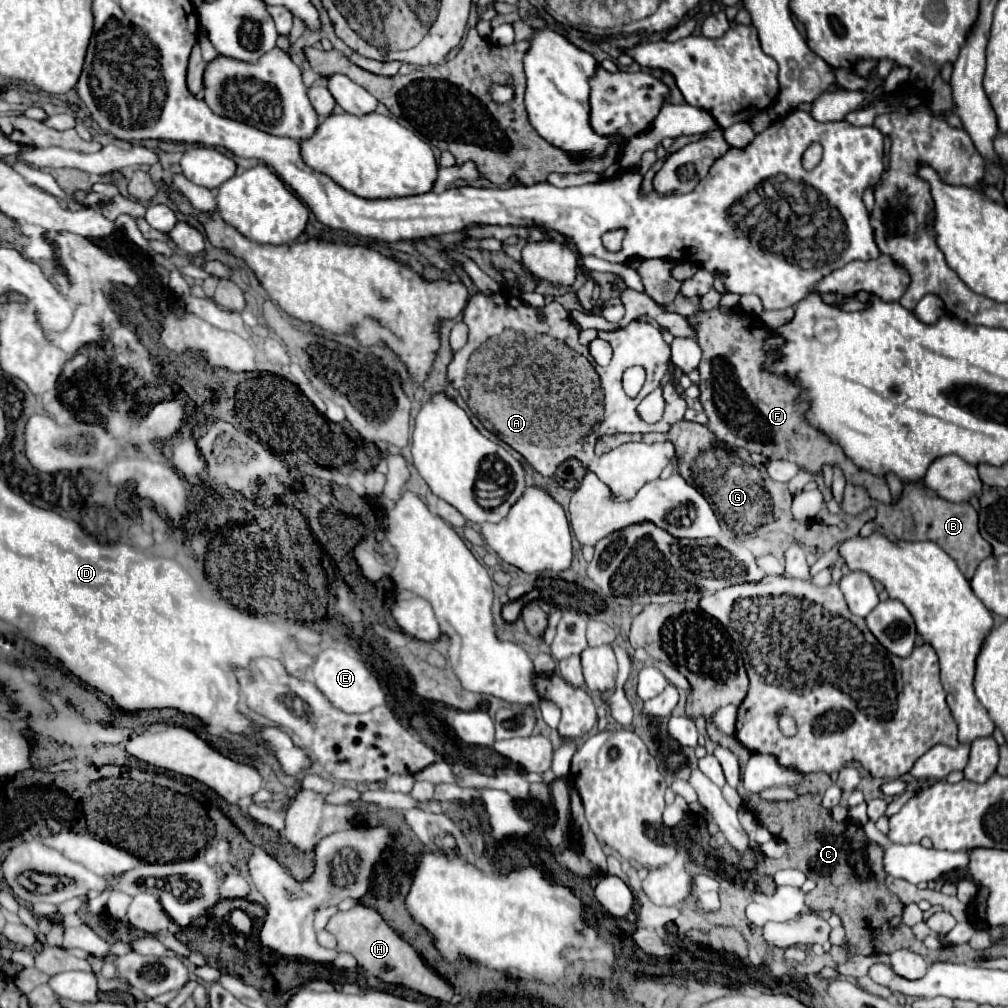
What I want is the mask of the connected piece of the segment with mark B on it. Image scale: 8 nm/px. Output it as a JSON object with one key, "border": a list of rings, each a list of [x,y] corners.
{"border":[[[846,483],[844,489],[844,497],[842,497],[842,511],[848,515],[856,515],[860,511],[864,511],[866,507],[876,507],[876,519],[866,523],[862,527],[862,535],[870,535],[870,531],[876,531],[876,527],[880,527],[882,531],[886,531],[886,535],[890,535],[890,539],[906,539],[906,541],[934,541],[938,547],[942,547],[960,567],[960,571],[964,573],[966,579],[970,579],[970,575],[976,571],[978,563],[986,557],[990,557],[990,547],[986,547],[986,541],[978,535],[978,513],[974,511],[974,507],[966,501],[962,503],[952,503],[946,501],[934,493],[926,493],[928,489],[922,487],[922,483],[904,483],[902,495],[896,503],[880,503],[870,499],[868,491],[862,485],[854,485],[854,483]]]}

